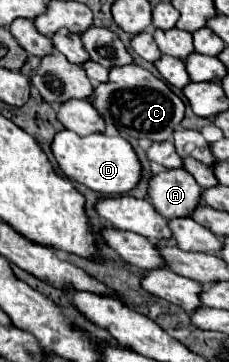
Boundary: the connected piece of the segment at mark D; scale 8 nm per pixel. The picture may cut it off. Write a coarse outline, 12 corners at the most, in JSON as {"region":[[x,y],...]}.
{"region":[[59,130],[51,150],[69,180],[125,194],[141,164],[121,136]]}

